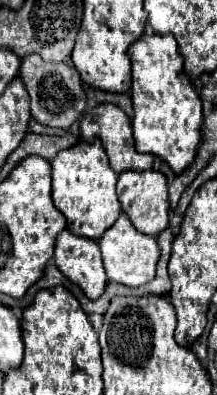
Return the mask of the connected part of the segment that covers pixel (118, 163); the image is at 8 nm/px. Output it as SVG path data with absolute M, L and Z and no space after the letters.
M112 103L96 105L80 123L80 133L86 139L90 135L90 125L96 125L96 135L100 137L106 155L110 159L110 167L120 175L122 171L146 171L152 169L154 157L142 155L134 147L132 125L126 113Z

